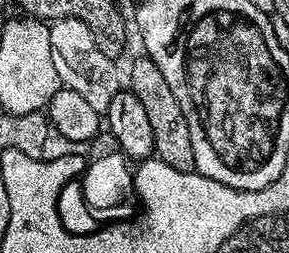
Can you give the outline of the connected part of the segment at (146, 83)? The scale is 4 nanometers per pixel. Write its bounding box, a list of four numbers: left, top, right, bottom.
[126,55,196,172]

